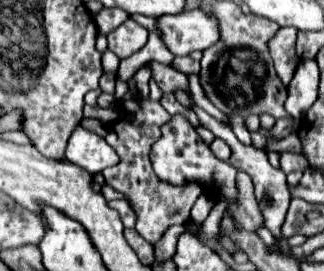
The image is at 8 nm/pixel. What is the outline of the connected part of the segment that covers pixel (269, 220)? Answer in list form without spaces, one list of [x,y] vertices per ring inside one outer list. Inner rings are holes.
[[[191,102],[191,110],[197,114],[199,122],[201,122],[205,128],[209,128],[211,132],[215,132],[217,138],[221,138],[221,140],[225,140],[225,142],[229,144],[229,148],[231,148],[231,152],[233,152],[231,158],[229,158],[229,164],[231,164],[233,168],[237,168],[237,170],[247,172],[247,174],[253,178],[255,198],[257,198],[259,208],[261,208],[261,214],[263,214],[263,224],[265,224],[265,228],[269,228],[269,232],[273,234],[273,238],[275,238],[277,242],[281,242],[281,240],[283,240],[281,226],[283,226],[283,222],[285,222],[285,214],[287,214],[289,200],[291,200],[291,192],[289,192],[289,186],[287,186],[287,180],[285,180],[285,172],[283,172],[283,170],[275,170],[275,168],[269,164],[267,154],[265,154],[263,150],[257,150],[257,148],[253,148],[253,146],[241,144],[241,142],[235,138],[235,134],[231,132],[231,126],[225,126],[225,124],[217,122],[215,118],[211,118],[211,116],[209,116],[205,110],[201,110],[195,102]]]

